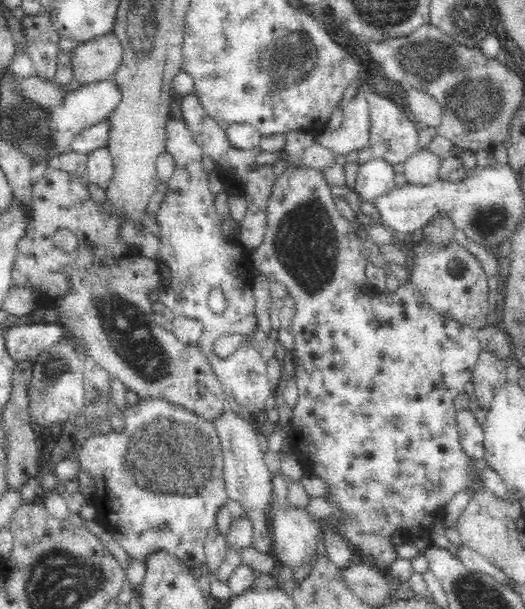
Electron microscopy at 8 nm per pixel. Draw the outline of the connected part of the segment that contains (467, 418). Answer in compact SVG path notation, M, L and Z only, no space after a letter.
M457 411L456 424L460 449L470 460L480 461L484 456L483 432L474 419L474 412Z

